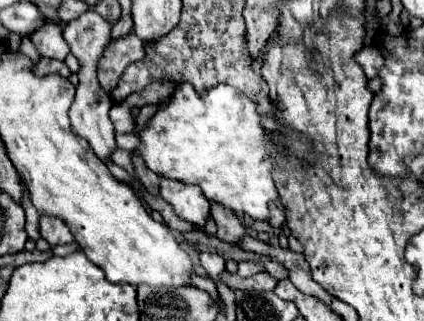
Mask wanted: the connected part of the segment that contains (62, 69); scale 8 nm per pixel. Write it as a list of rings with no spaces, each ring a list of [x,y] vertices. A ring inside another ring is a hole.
[[[45,57],[39,61],[39,67],[35,67],[35,69],[33,69],[33,73],[35,73],[35,75],[39,75],[39,77],[51,75],[51,73],[57,73],[57,75],[61,75],[61,77],[69,77],[69,75],[71,75],[71,73],[69,73],[69,67],[67,67],[63,61],[45,59]]]

